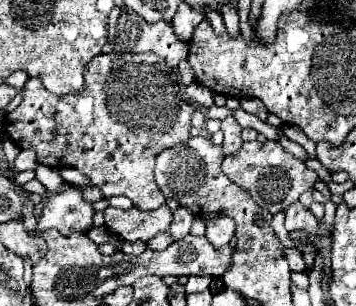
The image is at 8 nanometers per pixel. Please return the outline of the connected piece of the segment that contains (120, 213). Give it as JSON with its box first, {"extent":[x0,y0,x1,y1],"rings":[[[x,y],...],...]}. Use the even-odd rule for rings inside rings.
{"extent":[105,204,173,242],"rings":[[[167,204],[149,212],[143,212],[139,208],[119,210],[111,206],[105,210],[107,230],[125,242],[137,242],[137,240],[147,242],[155,234],[167,230],[171,220],[173,220],[173,212]]]}

